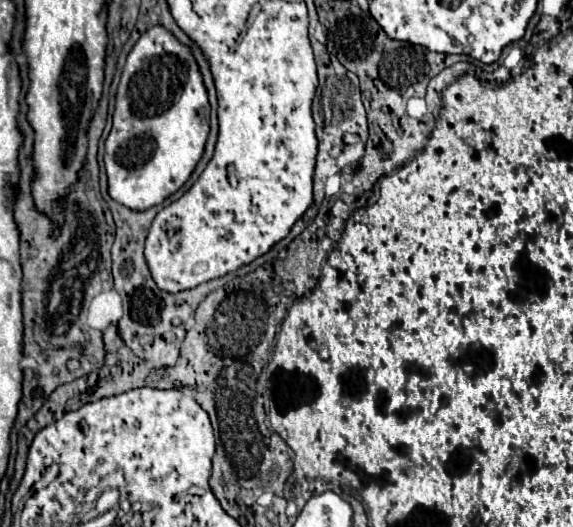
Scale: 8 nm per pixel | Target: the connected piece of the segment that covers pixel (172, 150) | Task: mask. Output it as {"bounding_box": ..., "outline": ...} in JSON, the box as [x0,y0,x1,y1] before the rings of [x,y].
{"bounding_box":[105,25,211,211],"outline":[[[163,25],[149,27],[127,55],[127,63],[123,67],[121,83],[117,89],[113,129],[105,141],[105,169],[109,177],[109,195],[121,205],[139,211],[163,203],[191,177],[193,169],[197,167],[205,149],[205,141],[209,137],[209,123],[211,105],[193,51]]]}

